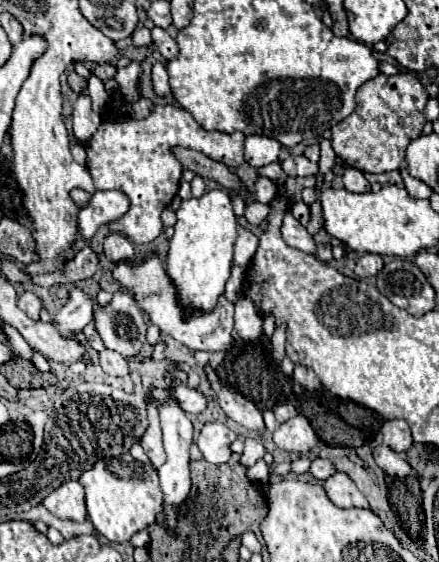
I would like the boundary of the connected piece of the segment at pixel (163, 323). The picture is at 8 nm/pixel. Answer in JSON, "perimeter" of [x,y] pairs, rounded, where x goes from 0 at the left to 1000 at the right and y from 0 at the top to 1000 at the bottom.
{"perimeter":[[[344,454],[321,468],[303,472],[276,464],[257,479],[257,493],[276,504],[280,514],[303,521],[312,543],[339,560],[339,568],[376,593],[399,600],[408,610],[426,614],[440,625],[517,625],[531,610],[531,539],[513,528],[499,528],[499,539],[481,557],[421,557],[403,539],[403,518],[390,496],[376,486],[376,464]]]}

